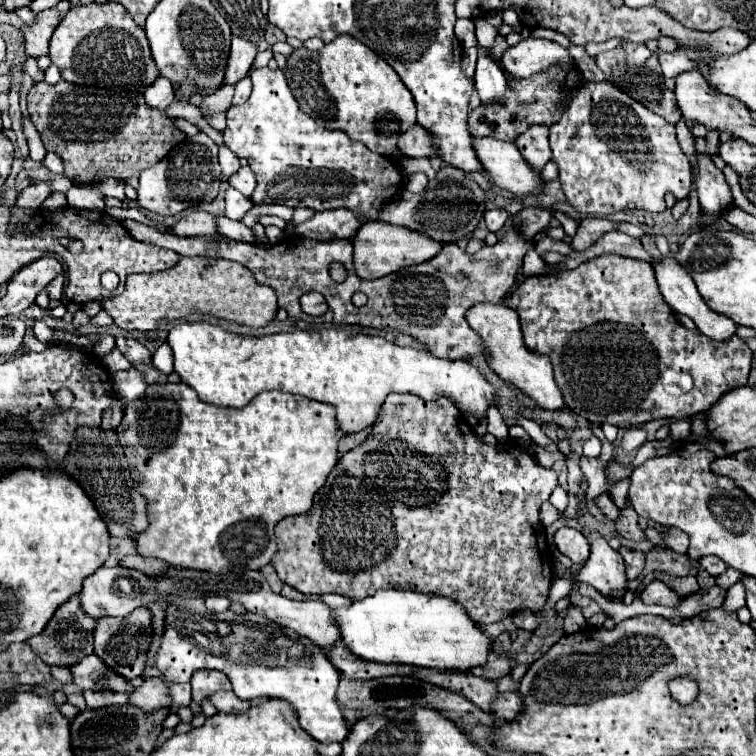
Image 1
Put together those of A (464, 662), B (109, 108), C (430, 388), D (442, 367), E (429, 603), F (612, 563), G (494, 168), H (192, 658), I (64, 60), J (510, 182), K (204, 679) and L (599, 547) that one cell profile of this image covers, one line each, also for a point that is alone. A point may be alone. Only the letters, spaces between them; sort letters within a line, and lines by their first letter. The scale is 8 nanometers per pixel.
A E
B
C D
F L
G J
H
I
K

